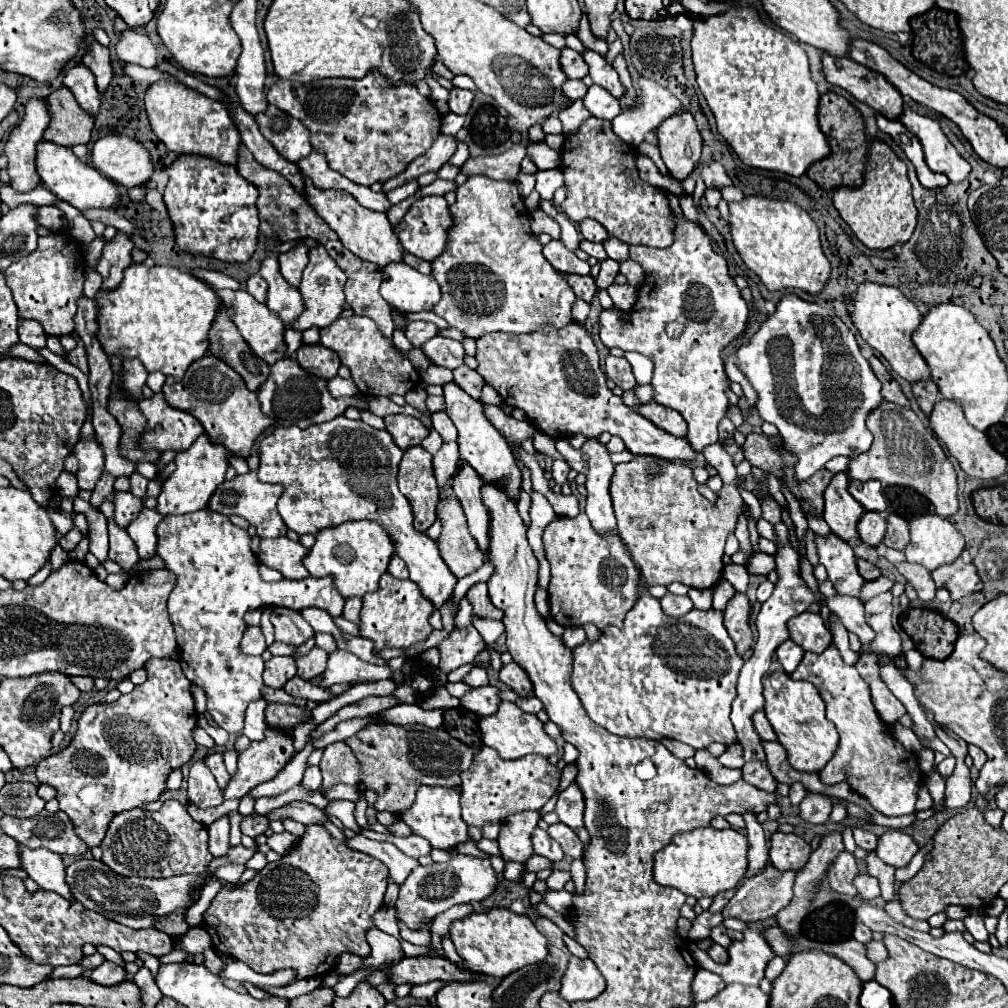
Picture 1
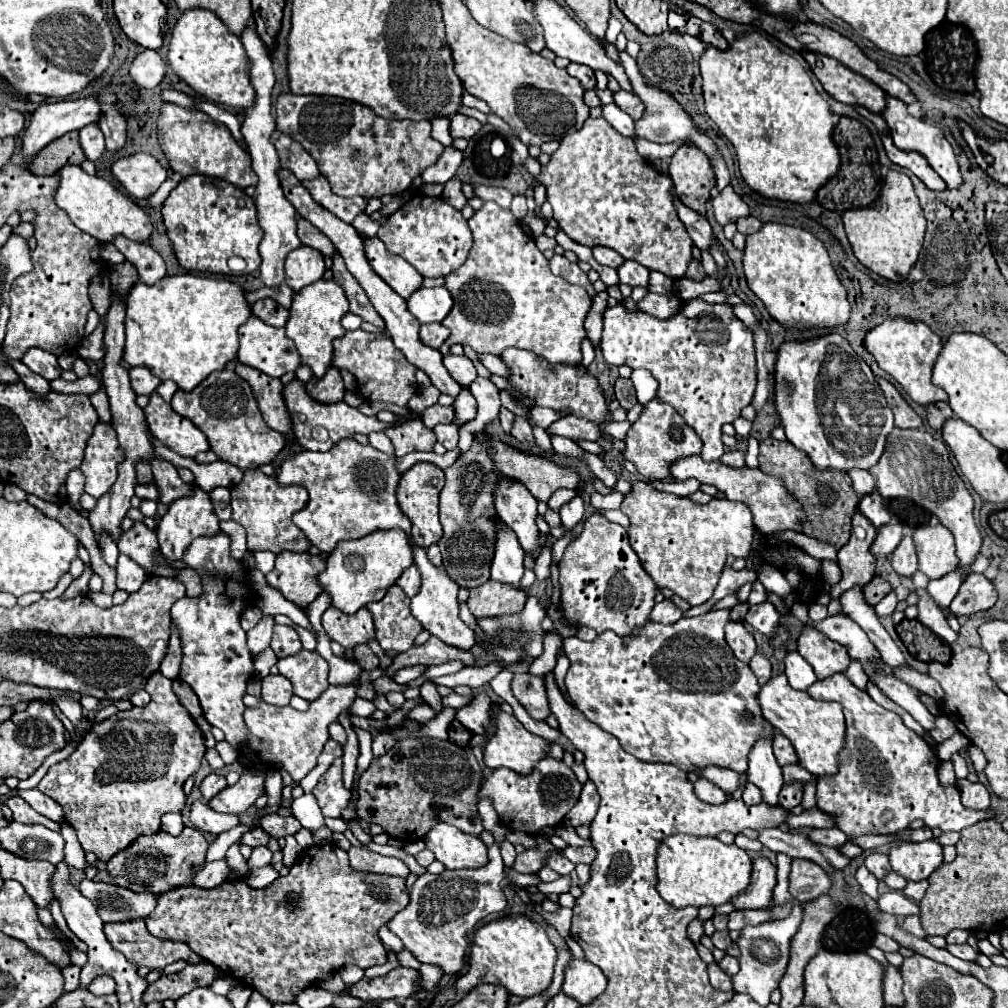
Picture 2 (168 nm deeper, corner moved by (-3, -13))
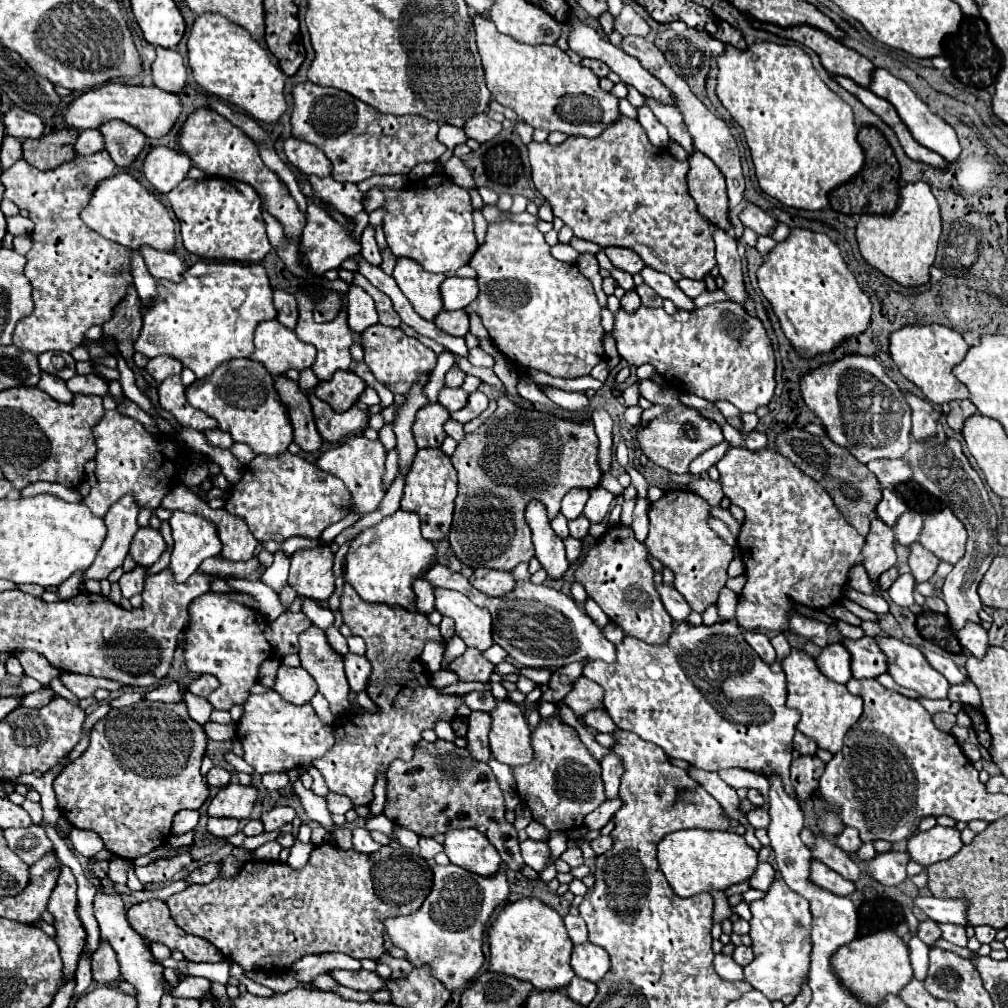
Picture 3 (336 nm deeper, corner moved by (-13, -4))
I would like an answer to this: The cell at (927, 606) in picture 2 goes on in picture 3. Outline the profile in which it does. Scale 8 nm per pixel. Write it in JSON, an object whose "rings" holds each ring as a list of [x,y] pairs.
{"rings":[[[966,622],[964,628],[956,630],[956,636],[958,636],[960,644],[962,644],[970,654],[974,654],[974,656],[978,656],[978,658],[984,656],[986,648],[990,646],[990,644],[988,644],[988,634],[986,634],[986,630],[984,630],[980,624],[970,624],[970,622]]]}

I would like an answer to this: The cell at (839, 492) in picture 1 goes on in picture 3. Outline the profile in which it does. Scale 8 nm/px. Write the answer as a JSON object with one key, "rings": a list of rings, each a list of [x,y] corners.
{"rings":[[[872,518],[870,532],[866,536],[866,544],[862,548],[864,556],[864,568],[872,582],[880,578],[882,572],[892,568],[896,564],[896,552],[894,552],[894,534],[888,524],[884,524],[880,518]]]}

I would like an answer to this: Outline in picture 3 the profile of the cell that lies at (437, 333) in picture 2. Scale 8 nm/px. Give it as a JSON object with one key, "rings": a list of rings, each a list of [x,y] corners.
{"rings":[[[442,310],[434,318],[434,324],[440,330],[444,330],[446,334],[452,334],[452,336],[464,336],[468,332],[468,316],[466,316],[464,310],[456,310],[456,312]]]}

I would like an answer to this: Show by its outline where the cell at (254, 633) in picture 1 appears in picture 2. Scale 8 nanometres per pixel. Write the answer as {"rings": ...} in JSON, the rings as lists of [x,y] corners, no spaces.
{"rings":[[[264,615],[258,621],[258,625],[252,631],[248,631],[248,647],[250,647],[252,655],[258,655],[260,651],[268,649],[270,637],[272,637],[272,627],[274,627],[274,617]]]}

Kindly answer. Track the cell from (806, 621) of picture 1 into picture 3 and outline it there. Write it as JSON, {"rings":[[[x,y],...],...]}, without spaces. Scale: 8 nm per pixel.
{"rings":[[[864,636],[860,640],[844,638],[842,646],[850,652],[850,672],[854,678],[876,678],[886,672],[884,654],[876,648],[874,638]]]}

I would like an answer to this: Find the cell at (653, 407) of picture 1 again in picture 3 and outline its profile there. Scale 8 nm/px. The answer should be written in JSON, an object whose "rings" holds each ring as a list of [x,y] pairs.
{"rings":[[[640,380],[640,394],[646,400],[650,400],[652,404],[660,404],[660,406],[668,408],[666,414],[650,420],[648,426],[638,430],[638,444],[640,444],[642,452],[654,464],[670,470],[672,474],[686,474],[688,466],[694,458],[698,458],[702,452],[706,452],[708,448],[712,448],[724,440],[722,428],[714,420],[704,418],[696,408],[682,404],[682,400],[674,388],[670,388],[670,386],[662,388],[662,386],[654,384],[652,380]]]}

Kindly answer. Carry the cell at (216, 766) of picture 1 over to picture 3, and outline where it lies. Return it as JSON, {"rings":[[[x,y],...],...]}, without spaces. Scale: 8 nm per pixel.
{"rings":[[[214,766],[214,768],[208,772],[206,782],[208,782],[210,786],[224,788],[224,786],[230,782],[230,772],[228,772],[228,770],[224,770],[224,768],[216,768],[216,766]]]}

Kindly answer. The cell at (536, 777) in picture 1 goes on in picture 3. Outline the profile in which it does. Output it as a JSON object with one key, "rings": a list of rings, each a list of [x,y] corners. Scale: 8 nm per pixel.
{"rings":[[[558,712],[554,718],[542,718],[542,724],[534,730],[532,748],[534,760],[526,766],[512,768],[518,798],[530,808],[532,818],[544,824],[550,832],[568,832],[580,828],[584,824],[584,816],[606,800],[600,780],[600,764],[580,742],[576,730],[558,718]]]}

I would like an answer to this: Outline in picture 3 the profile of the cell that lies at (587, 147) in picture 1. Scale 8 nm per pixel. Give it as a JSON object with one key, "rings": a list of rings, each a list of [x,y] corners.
{"rings":[[[620,116],[616,124],[610,124],[600,136],[596,138],[586,138],[586,136],[570,136],[566,142],[558,144],[558,146],[552,146],[548,142],[532,142],[528,144],[528,152],[530,152],[530,164],[532,164],[532,180],[534,180],[534,186],[536,190],[552,204],[552,212],[554,216],[558,216],[566,226],[572,228],[574,236],[576,238],[582,238],[582,240],[590,240],[602,248],[606,246],[622,246],[622,248],[630,248],[634,250],[644,262],[646,266],[654,268],[654,270],[660,270],[664,274],[668,274],[670,278],[674,280],[680,280],[680,278],[692,278],[692,280],[702,280],[704,274],[708,274],[714,266],[716,266],[716,260],[714,260],[714,240],[712,240],[712,230],[710,230],[710,224],[708,220],[698,212],[692,196],[688,194],[688,186],[686,186],[686,172],[688,172],[688,164],[686,162],[678,162],[670,152],[668,148],[658,148],[654,146],[648,136],[644,134],[644,130],[640,128],[640,124],[628,116]]]}

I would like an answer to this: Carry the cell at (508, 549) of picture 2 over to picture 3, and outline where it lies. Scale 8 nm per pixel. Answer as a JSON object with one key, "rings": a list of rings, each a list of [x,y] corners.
{"rings":[[[520,563],[512,574],[516,584],[512,592],[500,598],[488,597],[482,592],[476,592],[472,584],[462,576],[450,572],[442,564],[434,564],[422,576],[428,584],[436,588],[450,588],[466,595],[474,604],[488,608],[492,614],[492,638],[494,642],[508,652],[522,666],[530,668],[560,668],[576,660],[604,660],[610,662],[614,658],[614,644],[608,642],[602,630],[586,616],[584,610],[576,606],[576,602],[544,584],[532,584],[532,574],[528,570],[528,563]]]}

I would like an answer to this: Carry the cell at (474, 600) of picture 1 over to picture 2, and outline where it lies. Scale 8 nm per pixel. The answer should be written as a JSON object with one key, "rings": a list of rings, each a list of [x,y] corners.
{"rings":[[[490,579],[484,585],[472,587],[466,603],[474,617],[498,617],[522,611],[526,603],[526,593],[522,589]]]}

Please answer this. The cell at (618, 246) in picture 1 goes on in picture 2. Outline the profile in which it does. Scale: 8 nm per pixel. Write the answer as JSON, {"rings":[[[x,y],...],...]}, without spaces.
{"rings":[[[624,261],[618,267],[618,275],[620,275],[620,283],[626,283],[630,287],[638,287],[642,285],[644,289],[648,289],[648,281],[650,281],[650,271],[644,265],[638,265],[636,261]]]}

